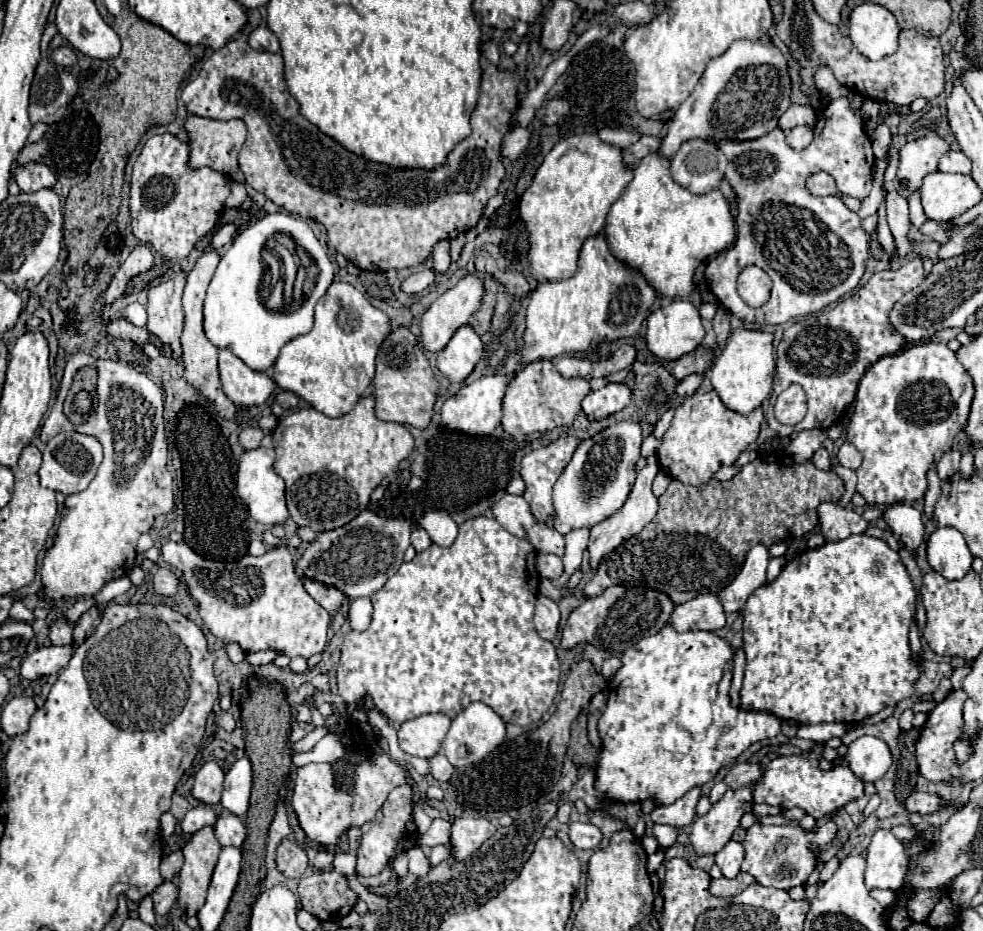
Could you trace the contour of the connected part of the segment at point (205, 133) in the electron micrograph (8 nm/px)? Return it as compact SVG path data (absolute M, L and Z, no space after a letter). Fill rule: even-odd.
M189 116L185 122L185 128L189 132L189 146L191 146L191 168L201 168L201 166L209 166L225 176L231 176L233 172L237 172L237 156L239 150L245 142L247 136L247 126L243 120L211 120L211 118L201 118L201 116Z

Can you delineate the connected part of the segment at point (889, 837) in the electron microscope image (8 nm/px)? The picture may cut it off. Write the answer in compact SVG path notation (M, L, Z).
M877 830L871 838L871 844L865 854L867 870L865 884L867 888L889 888L899 890L907 876L907 854L905 846L889 832Z

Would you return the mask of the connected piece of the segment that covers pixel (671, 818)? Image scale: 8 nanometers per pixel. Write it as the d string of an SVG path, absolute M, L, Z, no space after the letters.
M693 788L685 796L675 800L673 804L653 808L653 812L649 816L657 824L683 828L683 826L689 826L695 820L695 804L697 804L697 800L699 800L699 788Z

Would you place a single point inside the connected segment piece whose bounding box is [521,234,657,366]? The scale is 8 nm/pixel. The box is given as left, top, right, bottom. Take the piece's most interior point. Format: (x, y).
(604, 300)

